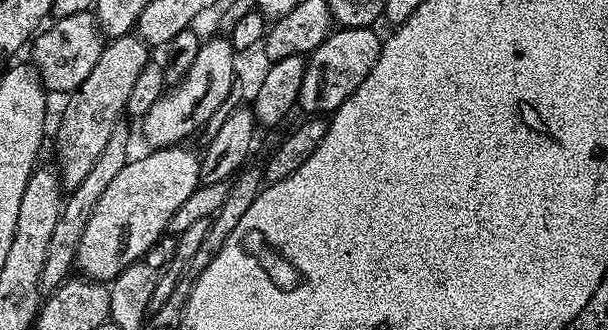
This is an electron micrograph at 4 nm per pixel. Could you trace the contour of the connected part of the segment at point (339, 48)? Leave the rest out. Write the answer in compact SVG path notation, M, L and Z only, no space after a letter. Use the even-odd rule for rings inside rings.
M338 27L314 52L309 53L305 61L300 111L305 111L305 114L332 114L349 103L355 90L359 90L363 78L371 74L371 66L375 66L381 53L383 40L375 33L373 28Z

